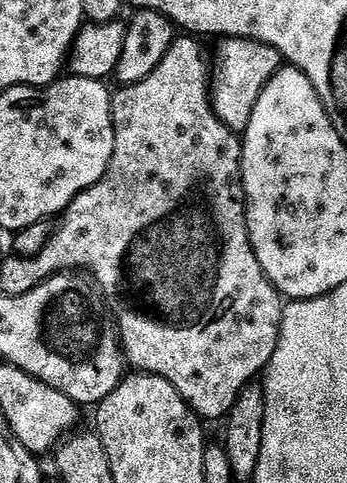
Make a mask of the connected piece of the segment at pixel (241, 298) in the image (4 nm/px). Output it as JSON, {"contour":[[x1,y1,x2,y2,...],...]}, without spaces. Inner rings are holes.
{"contour":[[181,36,174,41,172,48,163,56,159,68,138,82,131,82,120,87,121,91,112,95,113,131,115,132,115,152,109,165,109,171,102,176,100,182,85,190,64,211,69,215,69,230,65,230,65,242,69,238,85,238,85,242,97,242,97,254,89,258,86,271,95,279,98,287,121,293,121,326,119,337,129,338,141,354,124,354,126,363,134,371,142,374,154,374,179,392,193,413,202,420,208,418,224,419,233,409,233,403,241,395,241,391,254,381,253,378,262,373,268,366,271,356,277,347,281,331,282,295,269,283,269,277,263,272,259,260,249,243,249,222,245,219,245,189,241,186,241,147,242,139,232,130,228,130,215,116,213,104,209,101,209,83,211,81,211,62,201,51,196,37]]}

